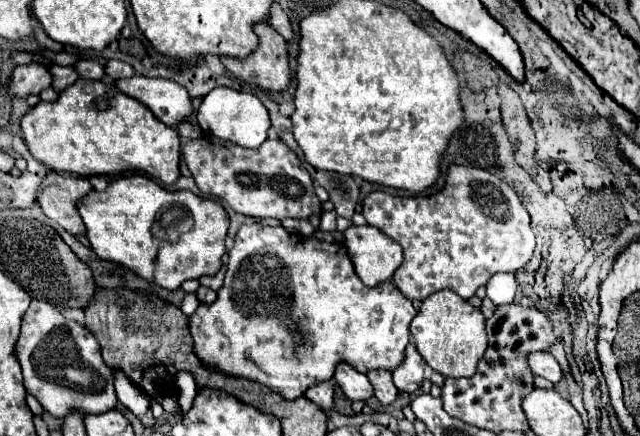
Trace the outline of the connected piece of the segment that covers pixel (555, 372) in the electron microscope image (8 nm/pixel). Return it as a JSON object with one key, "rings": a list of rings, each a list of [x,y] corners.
{"rings":[[[549,351],[527,353],[527,365],[533,371],[533,375],[545,377],[551,383],[557,383],[563,377],[563,371],[561,371],[559,363],[553,359],[553,355]]]}

